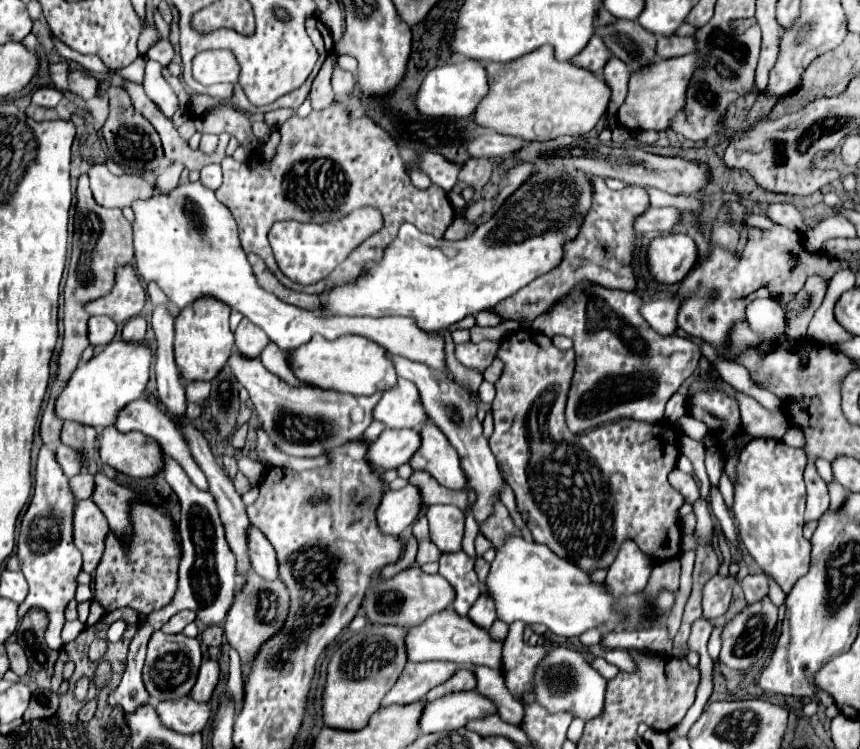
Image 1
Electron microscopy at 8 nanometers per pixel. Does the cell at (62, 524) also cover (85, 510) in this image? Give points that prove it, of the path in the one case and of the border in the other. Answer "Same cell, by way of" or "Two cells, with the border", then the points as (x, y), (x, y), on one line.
Two cells, with the border (79, 500), (78, 504), (76, 505), (76, 510), (73, 516), (73, 534), (76, 547), (82, 552), (83, 555), (83, 570)

